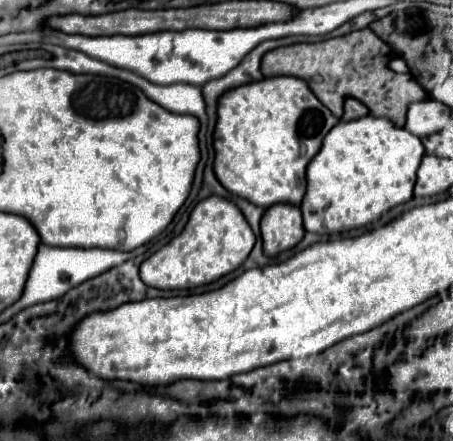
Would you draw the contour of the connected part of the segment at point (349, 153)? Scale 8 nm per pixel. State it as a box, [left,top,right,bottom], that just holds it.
[301,116,425,234]

